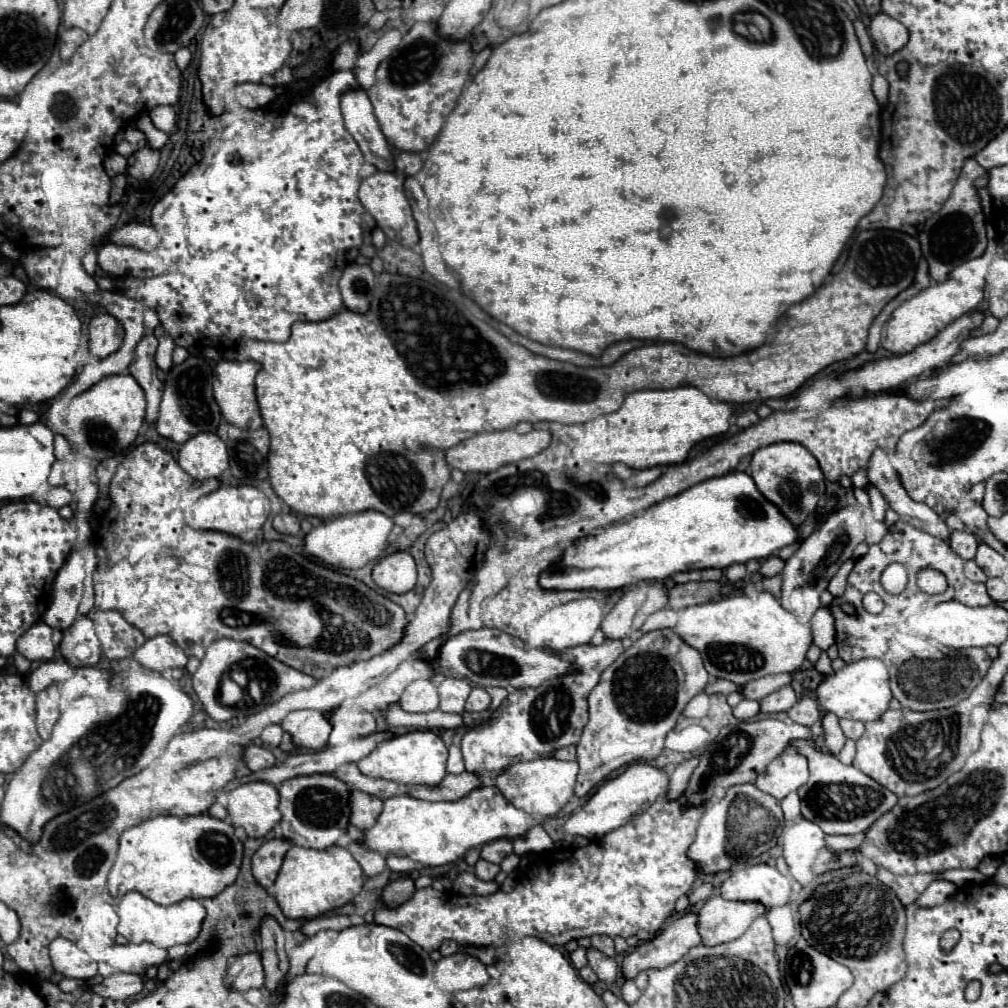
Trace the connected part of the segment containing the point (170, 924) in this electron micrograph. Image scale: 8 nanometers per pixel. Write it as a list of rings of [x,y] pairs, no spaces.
[[[135,891],[121,897],[121,901],[117,905],[117,913],[119,913],[117,933],[123,935],[129,943],[149,941],[149,943],[153,943],[157,947],[163,947],[163,949],[169,949],[171,945],[177,945],[177,943],[195,941],[195,937],[201,931],[203,917],[205,917],[205,909],[197,899],[183,899],[175,905],[163,907],[163,905],[157,905],[157,903],[149,901],[141,893],[135,893]]]

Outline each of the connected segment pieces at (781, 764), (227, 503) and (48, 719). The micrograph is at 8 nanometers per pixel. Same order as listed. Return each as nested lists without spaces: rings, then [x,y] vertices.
[[[785,751],[781,757],[773,759],[765,773],[761,773],[755,781],[757,789],[763,793],[769,793],[775,799],[785,799],[789,793],[797,791],[801,785],[805,785],[809,777],[807,761],[795,751]]]
[[[239,485],[239,487],[219,487],[213,493],[201,497],[193,507],[195,527],[199,529],[215,529],[229,535],[237,535],[243,541],[255,541],[259,529],[269,517],[269,499],[255,485]]]
[[[49,685],[37,693],[37,733],[41,739],[51,735],[51,729],[59,719],[59,699],[59,685]]]

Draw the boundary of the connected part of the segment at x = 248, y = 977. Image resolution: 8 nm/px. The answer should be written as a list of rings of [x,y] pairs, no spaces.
[[[251,951],[247,955],[239,955],[231,965],[225,983],[229,987],[235,987],[237,991],[247,991],[247,989],[261,989],[265,983],[265,973],[263,973],[263,963],[261,963],[261,953]]]

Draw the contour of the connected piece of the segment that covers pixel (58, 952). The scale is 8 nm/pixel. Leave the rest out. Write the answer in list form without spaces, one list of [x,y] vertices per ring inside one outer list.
[[[57,937],[51,941],[49,955],[55,971],[65,977],[91,979],[97,975],[97,963],[85,951],[81,951],[73,941],[65,937]]]

